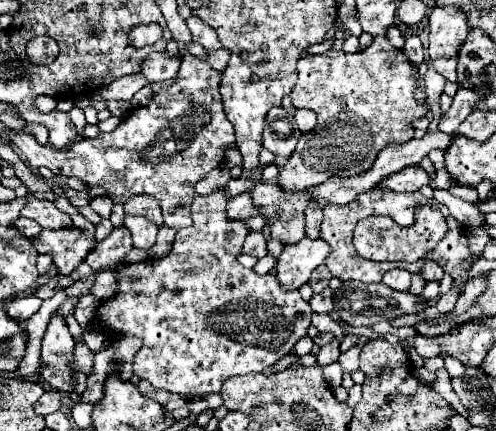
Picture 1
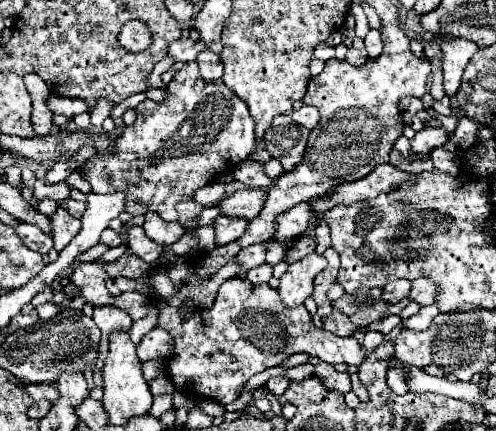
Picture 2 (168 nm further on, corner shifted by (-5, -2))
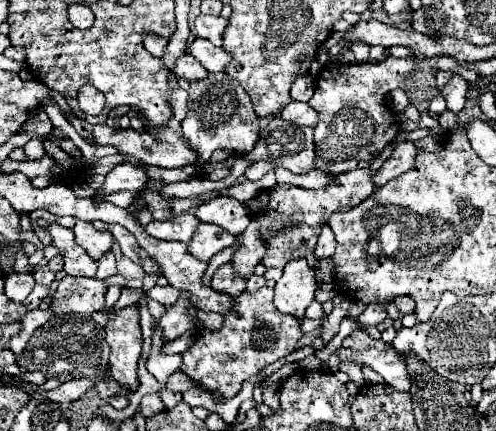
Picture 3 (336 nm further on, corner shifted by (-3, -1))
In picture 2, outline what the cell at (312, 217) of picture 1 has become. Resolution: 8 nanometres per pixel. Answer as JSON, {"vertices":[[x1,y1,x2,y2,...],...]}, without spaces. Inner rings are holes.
{"vertices":[[320,222,316,226,316,252,324,254,330,248,330,232,328,232,328,224]]}

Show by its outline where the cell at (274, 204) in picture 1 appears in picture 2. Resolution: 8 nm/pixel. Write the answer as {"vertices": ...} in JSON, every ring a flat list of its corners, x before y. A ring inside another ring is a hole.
{"vertices":[[242,188,236,190,232,196,218,202,222,214,226,216,238,216,252,220,262,210,262,204,266,202,266,192,258,188]]}

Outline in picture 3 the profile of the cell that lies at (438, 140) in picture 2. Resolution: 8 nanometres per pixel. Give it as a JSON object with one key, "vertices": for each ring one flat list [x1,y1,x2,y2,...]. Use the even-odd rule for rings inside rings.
{"vertices":[[414,143,396,145,392,157,374,173,374,177,372,177,374,189,378,189,378,187,386,185,390,179,396,179,398,175,406,173,412,167,412,163,414,163,416,153,418,153,418,149,414,147]]}

